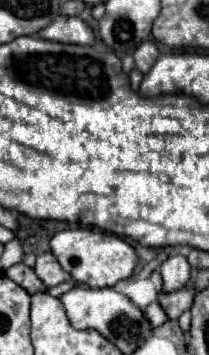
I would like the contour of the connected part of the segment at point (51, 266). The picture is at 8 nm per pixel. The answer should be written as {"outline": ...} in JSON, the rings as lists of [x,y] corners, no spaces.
{"outline":[[[53,253],[37,255],[37,263],[35,263],[33,271],[35,271],[35,275],[41,279],[41,283],[45,287],[53,287],[53,285],[59,285],[59,283],[69,279],[69,275],[59,267]]]}

